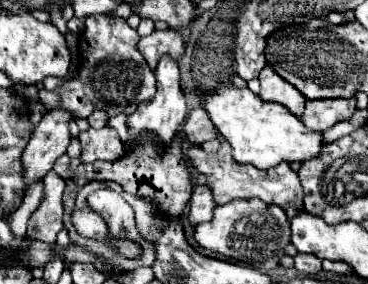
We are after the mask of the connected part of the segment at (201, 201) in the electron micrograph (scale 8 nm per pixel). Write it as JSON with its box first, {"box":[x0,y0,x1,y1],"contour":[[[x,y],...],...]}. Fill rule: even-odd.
{"box":[189,184,213,224],"contour":[[[197,184],[191,196],[191,210],[189,210],[189,222],[191,224],[201,224],[201,222],[209,222],[213,218],[213,192],[209,192],[209,186],[201,186]]]}

